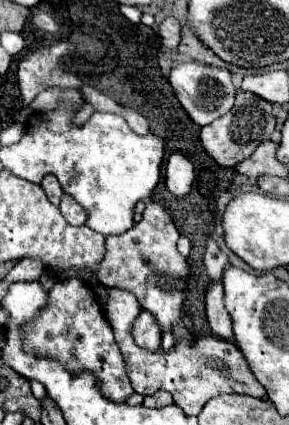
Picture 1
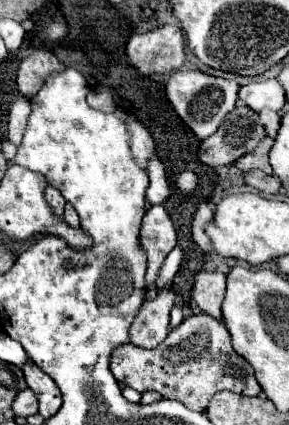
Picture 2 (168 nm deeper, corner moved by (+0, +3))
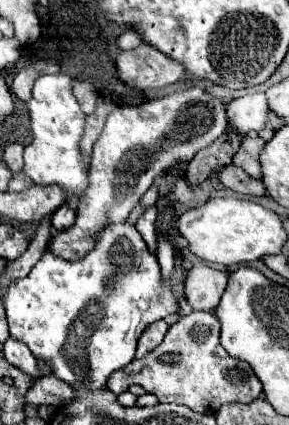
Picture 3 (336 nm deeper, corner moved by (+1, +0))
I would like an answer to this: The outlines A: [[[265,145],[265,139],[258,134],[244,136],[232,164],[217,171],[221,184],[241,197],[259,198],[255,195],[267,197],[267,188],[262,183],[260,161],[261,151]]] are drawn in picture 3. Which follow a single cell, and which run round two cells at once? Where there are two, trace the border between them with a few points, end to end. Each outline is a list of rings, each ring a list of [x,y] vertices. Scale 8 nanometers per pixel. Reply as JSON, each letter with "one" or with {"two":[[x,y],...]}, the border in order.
{"A":{"two":[[232,164],[247,173],[261,180]]}}

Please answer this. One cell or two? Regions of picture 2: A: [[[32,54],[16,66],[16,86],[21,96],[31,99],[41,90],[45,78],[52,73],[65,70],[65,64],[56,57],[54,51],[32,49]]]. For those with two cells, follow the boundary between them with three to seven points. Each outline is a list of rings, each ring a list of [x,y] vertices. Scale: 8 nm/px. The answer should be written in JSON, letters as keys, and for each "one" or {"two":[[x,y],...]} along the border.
{"A":"one"}

